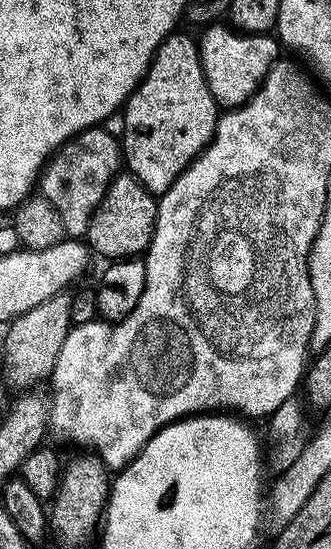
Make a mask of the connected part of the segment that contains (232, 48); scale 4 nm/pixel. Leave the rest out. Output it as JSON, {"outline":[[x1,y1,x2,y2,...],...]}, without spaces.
{"outline":[[220,21,205,26,201,31,204,32,198,35,198,46,202,69,210,93,217,101,223,101,227,97,228,91,233,90,231,102,242,105,260,86,264,76,268,73,269,67,277,58,277,44,275,42,273,42,274,44,268,43,263,47,260,44,261,36,259,34,238,31,235,27,225,25]]}

